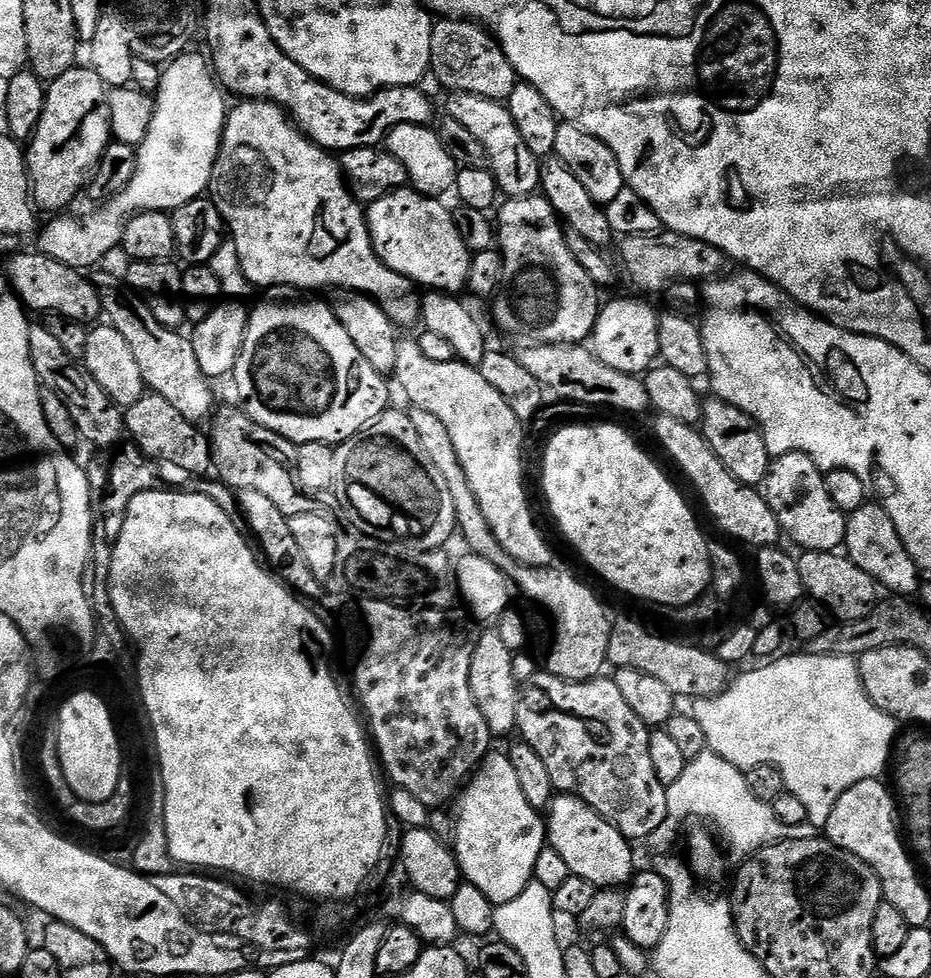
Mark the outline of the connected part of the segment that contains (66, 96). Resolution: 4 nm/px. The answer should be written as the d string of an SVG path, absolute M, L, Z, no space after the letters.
M90 66L66 70L66 74L47 85L43 111L26 144L30 191L37 209L52 212L48 214L59 213L75 202L83 188L85 191L97 164L114 140L109 120L109 91Z

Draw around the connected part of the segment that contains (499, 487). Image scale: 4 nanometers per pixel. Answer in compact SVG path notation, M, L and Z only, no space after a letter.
M401 339L396 345L396 370L394 379L400 383L402 391L408 395L412 408L430 410L446 425L446 431L454 442L454 450L458 450L458 462L462 462L462 470L466 470L466 482L470 482L470 490L474 490L474 498L478 498L478 506L482 506L482 514L486 514L486 522L498 538L502 550L510 554L520 564L529 564L535 568L546 568L553 563L552 548L544 541L536 520L532 517L532 508L528 505L528 492L524 489L524 428L525 425L514 418L514 410L506 406L506 398L482 378L479 368L471 368L469 364L461 364L454 359L450 362L433 362L422 354L419 339Z

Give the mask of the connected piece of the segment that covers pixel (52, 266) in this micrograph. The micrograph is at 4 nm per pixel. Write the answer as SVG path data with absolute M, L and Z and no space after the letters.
M24 252L8 264L8 276L12 279L11 291L25 309L39 314L57 312L81 322L92 322L96 315L101 315L99 294L83 271L66 266L61 260L52 260L49 256L33 252Z

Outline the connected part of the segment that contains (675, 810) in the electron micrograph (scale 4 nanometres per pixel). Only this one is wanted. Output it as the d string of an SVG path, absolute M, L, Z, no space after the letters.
M705 750L698 758L690 760L686 770L682 770L682 778L667 785L667 789L669 821L684 820L687 816L709 820L719 839L725 845L728 843L740 858L747 858L781 840L815 840L818 836L818 830L810 823L786 826L786 822L774 814L771 804L758 802L758 798L750 794L747 775L711 750Z

